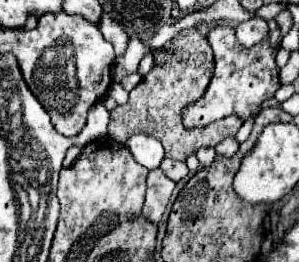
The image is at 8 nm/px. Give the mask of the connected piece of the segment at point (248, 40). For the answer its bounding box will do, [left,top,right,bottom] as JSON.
[236,18,268,48]

